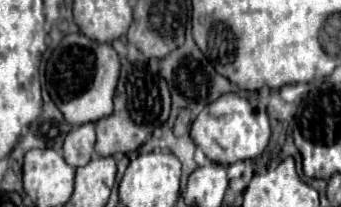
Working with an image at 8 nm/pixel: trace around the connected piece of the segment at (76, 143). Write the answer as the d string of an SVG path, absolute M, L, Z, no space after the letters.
M86 123L86 125L74 127L70 131L70 135L66 135L66 139L64 139L62 155L64 155L66 163L70 163L72 167L86 165L92 159L94 143L96 143L94 123Z

